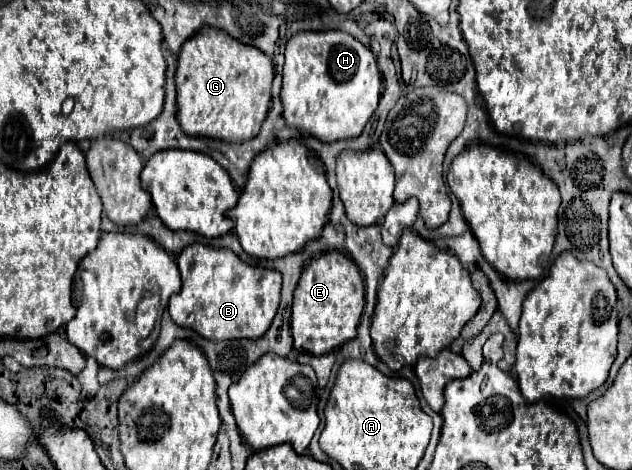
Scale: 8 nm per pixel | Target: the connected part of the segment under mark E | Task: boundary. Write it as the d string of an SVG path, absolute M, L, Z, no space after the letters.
M328 251L312 259L294 289L290 331L294 349L310 355L326 355L356 337L356 327L364 311L366 287L358 265L340 251Z

